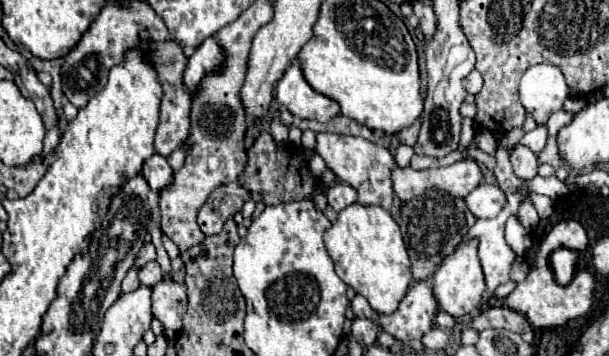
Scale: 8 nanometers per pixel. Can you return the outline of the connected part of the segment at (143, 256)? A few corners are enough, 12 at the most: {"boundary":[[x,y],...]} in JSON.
{"boundary":[[152,243],[144,244],[136,255],[134,266],[137,271],[147,262],[156,259]]}

